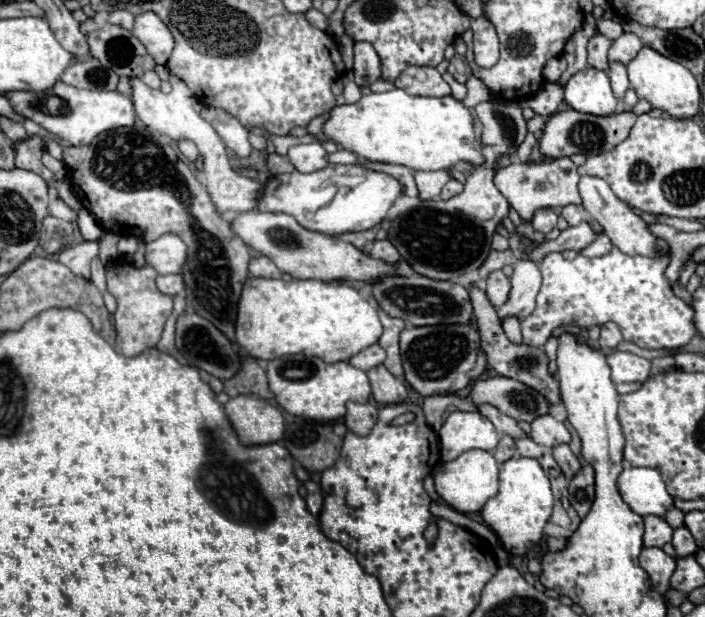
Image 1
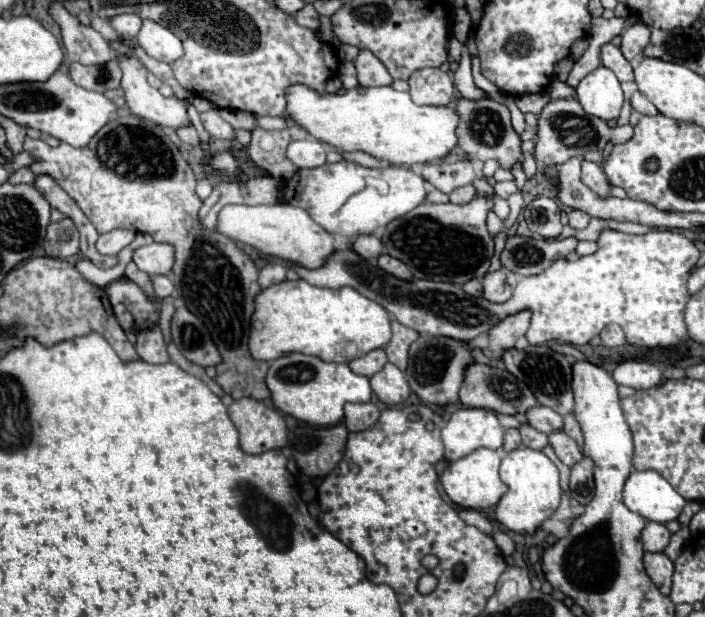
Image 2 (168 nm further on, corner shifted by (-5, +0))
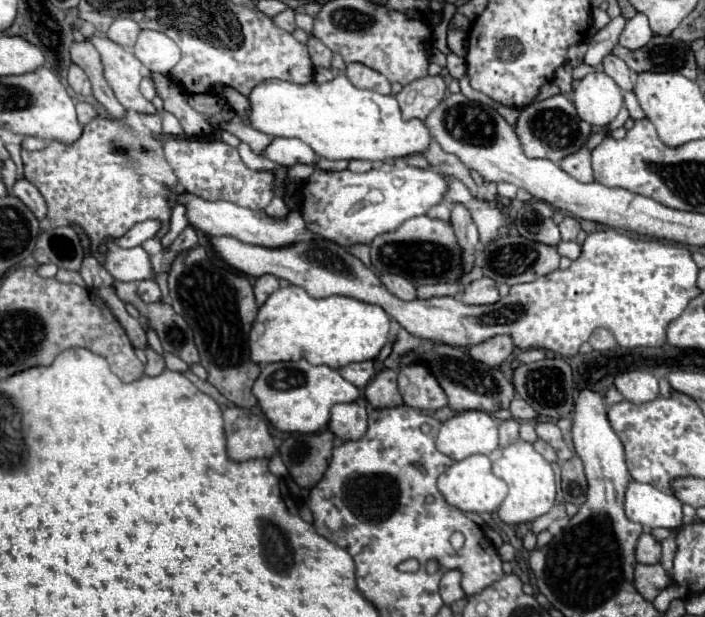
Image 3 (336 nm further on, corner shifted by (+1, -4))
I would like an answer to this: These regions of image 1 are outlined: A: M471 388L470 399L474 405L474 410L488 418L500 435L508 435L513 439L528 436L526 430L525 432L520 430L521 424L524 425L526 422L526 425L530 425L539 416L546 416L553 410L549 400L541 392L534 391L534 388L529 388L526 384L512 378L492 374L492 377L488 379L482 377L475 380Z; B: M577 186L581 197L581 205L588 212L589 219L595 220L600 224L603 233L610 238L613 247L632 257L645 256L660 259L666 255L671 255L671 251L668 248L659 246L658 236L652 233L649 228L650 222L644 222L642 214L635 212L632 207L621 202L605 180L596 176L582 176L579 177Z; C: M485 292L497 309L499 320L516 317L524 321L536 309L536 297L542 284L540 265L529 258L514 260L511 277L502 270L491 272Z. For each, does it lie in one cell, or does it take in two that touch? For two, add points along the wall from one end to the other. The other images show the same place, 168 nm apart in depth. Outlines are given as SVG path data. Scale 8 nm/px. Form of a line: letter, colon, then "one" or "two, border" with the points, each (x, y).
A: two, border (474, 406), (477, 403), (490, 403), (520, 424)
B: one
C: two, border (510, 277), (509, 296), (497, 309)

